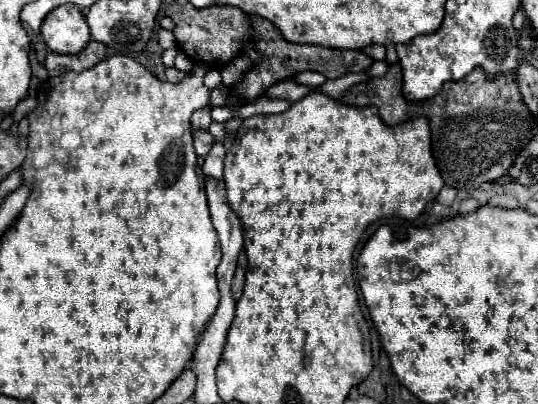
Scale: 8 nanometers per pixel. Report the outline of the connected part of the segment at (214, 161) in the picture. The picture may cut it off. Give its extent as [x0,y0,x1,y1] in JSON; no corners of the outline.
[202,143,224,181]

